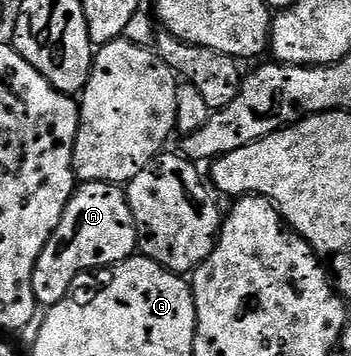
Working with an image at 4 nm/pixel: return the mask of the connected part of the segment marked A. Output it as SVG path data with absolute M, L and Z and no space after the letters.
M111 181L78 184L63 211L63 219L59 219L59 227L55 227L47 247L43 247L33 272L31 287L38 306L59 303L81 273L91 273L94 269L125 261L137 252L137 228L126 190Z

